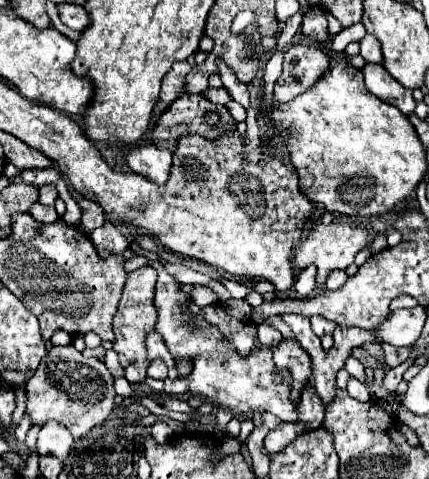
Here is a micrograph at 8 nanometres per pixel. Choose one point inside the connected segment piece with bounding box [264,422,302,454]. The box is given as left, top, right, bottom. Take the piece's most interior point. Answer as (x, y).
(277, 440)

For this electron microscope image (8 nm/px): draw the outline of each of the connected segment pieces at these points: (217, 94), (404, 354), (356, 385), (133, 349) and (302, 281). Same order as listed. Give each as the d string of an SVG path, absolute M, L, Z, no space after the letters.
M208 88L208 90L204 92L204 98L208 98L208 100L214 102L214 104L222 104L222 106L232 100L232 96L228 94L226 88Z
M382 344L384 348L384 362L388 366L400 366L408 360L408 348L394 348L390 344Z
M350 378L348 380L348 394L352 396L352 398L356 398L356 400L370 400L372 396L370 396L370 392L364 388L364 384L362 382L358 382L356 378Z
M142 266L142 268L130 272L120 306L118 306L118 312L114 316L114 334L116 334L114 352L122 354L126 358L124 378L130 384L140 384L146 378L146 370L150 366L144 340L150 332L154 332L156 320L158 320L158 312L154 308L154 286L156 286L156 272L152 266Z
M310 266L308 270L304 270L302 274L296 276L296 282L294 282L294 294L298 294L300 298L308 298L315 288L316 268Z

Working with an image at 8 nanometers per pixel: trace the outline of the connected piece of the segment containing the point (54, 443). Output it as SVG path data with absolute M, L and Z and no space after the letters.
M50 420L40 428L36 446L40 456L56 456L60 460L66 460L72 444L74 444L74 438L70 436L68 428L58 424L56 420Z

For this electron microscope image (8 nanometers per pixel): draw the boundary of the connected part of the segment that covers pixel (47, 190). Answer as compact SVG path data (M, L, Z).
M46 184L44 188L40 188L40 198L38 198L40 204L54 206L56 198L58 198L58 192L56 192L56 186L54 186L54 184Z

